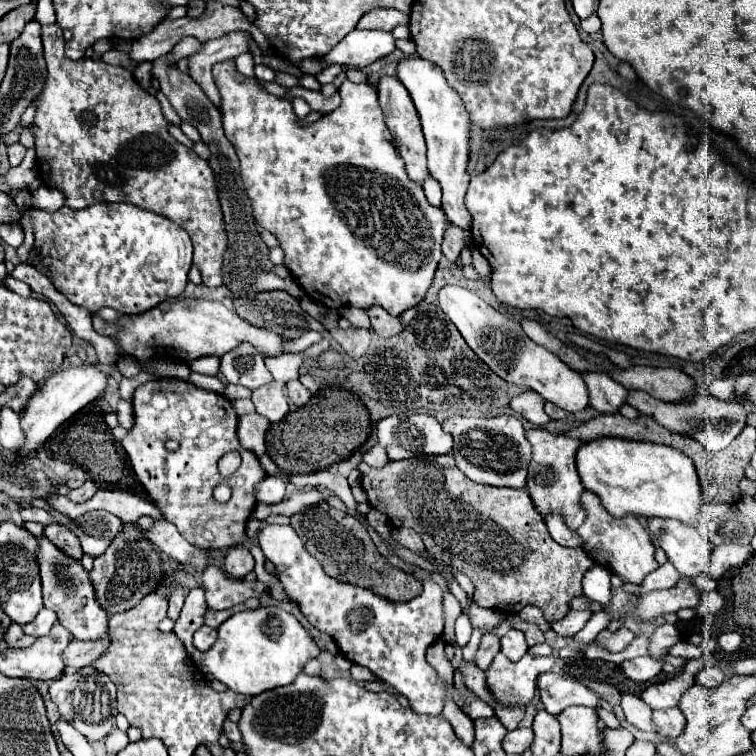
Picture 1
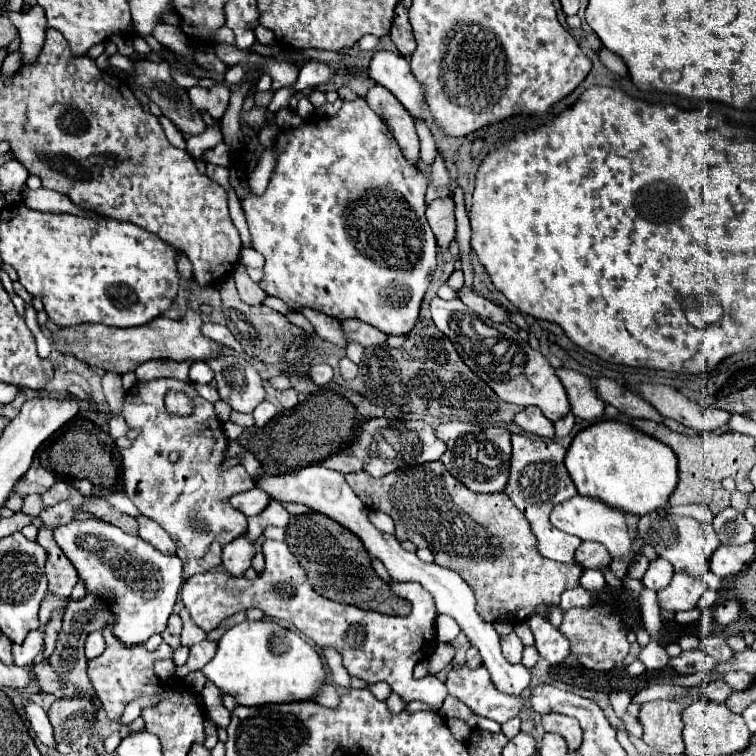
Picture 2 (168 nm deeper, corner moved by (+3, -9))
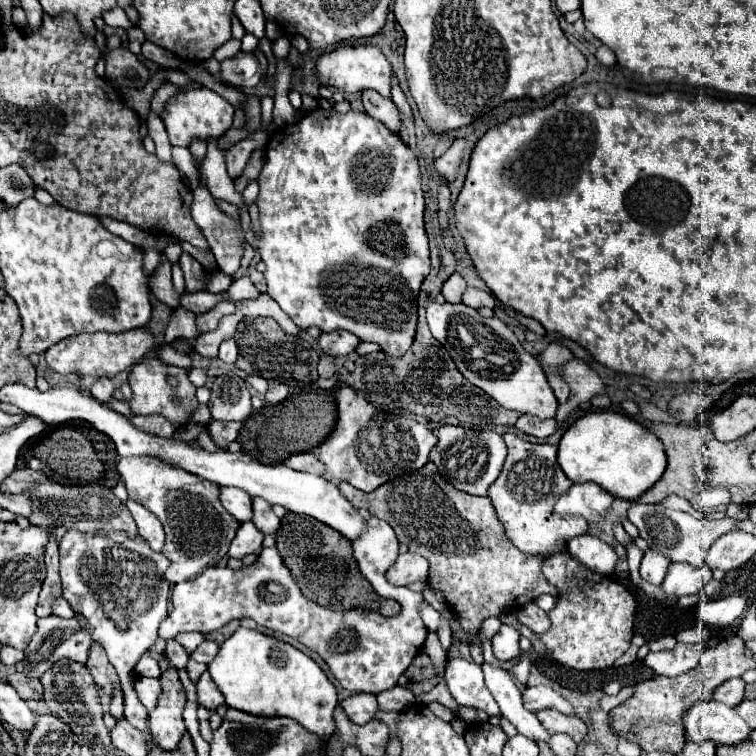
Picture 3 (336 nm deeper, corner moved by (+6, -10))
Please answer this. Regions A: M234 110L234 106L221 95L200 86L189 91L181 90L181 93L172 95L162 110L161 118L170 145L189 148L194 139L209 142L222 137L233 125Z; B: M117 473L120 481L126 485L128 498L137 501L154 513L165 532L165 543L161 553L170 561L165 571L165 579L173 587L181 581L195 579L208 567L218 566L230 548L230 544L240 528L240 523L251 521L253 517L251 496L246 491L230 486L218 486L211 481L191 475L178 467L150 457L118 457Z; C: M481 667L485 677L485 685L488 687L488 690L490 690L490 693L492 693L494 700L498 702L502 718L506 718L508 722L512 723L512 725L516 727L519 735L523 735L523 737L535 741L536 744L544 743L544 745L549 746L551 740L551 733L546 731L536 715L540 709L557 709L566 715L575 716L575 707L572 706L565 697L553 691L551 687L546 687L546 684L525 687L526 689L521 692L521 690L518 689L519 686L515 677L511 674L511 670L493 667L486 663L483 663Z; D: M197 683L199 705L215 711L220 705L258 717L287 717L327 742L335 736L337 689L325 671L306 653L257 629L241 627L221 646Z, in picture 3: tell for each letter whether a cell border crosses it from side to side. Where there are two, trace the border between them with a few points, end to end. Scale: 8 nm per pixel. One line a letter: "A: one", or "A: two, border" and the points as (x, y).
A: one
B: two, border (220, 486), (218, 489), (219, 502), (239, 523)
C: two, border (522, 692), (522, 705), (535, 713)
D: two, border (208, 671), (211, 679), (223, 696), (225, 703)

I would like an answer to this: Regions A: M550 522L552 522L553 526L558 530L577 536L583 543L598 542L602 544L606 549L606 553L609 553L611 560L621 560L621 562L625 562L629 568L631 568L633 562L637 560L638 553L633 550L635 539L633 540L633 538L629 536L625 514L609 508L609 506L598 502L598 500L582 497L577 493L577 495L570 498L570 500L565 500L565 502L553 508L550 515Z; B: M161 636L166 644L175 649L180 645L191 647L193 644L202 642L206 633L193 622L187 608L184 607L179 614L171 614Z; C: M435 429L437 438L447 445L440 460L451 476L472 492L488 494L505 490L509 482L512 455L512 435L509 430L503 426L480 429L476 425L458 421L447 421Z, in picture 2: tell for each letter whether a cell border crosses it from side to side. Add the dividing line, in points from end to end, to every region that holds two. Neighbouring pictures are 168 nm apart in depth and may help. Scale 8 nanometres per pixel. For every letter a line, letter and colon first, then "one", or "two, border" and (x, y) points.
A: one
B: two, border (179, 614), (178, 616), (181, 621), (179, 641), (181, 644)
C: one

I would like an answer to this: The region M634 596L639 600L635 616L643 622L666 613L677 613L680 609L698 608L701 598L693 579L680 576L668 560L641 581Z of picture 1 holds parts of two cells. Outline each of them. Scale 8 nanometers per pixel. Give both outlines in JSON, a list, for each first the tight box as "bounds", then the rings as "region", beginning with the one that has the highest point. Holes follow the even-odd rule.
[{"bounds":[634,560,680,599],"region":[[[666,560],[663,565],[659,565],[655,571],[649,573],[644,581],[641,581],[639,591],[634,595],[635,599],[639,599],[641,595],[651,593],[654,590],[671,589],[678,583],[680,577],[674,564]]]},{"bounds":[635,576,701,622],"region":[[[681,576],[671,589],[654,590],[641,595],[635,616],[640,621],[649,622],[666,613],[677,613],[684,608],[698,608],[700,598],[701,594],[694,585],[693,579]]]}]

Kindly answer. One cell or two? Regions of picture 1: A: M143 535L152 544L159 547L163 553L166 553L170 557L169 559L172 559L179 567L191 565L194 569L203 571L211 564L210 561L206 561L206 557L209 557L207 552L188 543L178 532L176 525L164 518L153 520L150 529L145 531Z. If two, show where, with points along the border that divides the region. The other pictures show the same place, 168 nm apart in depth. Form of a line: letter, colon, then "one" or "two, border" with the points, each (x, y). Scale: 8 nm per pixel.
A: one

